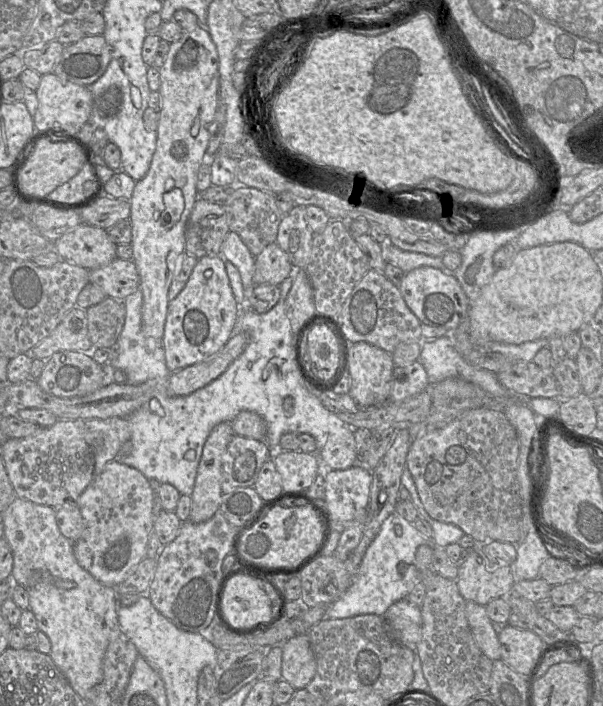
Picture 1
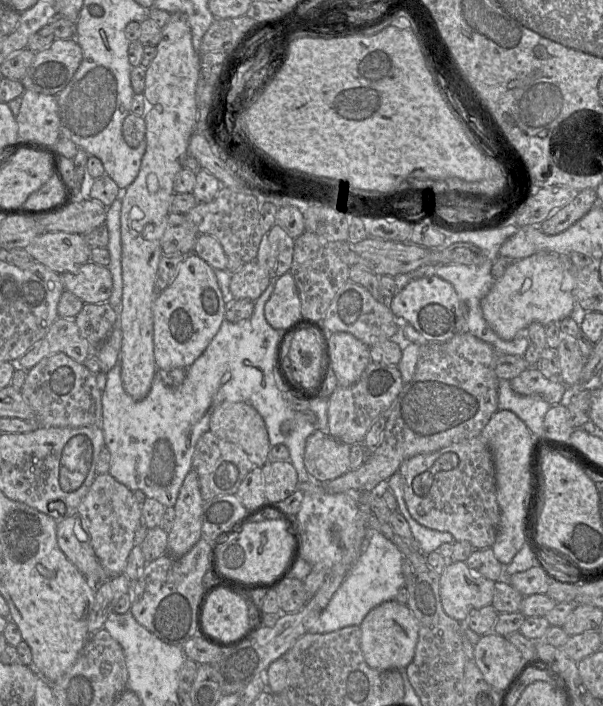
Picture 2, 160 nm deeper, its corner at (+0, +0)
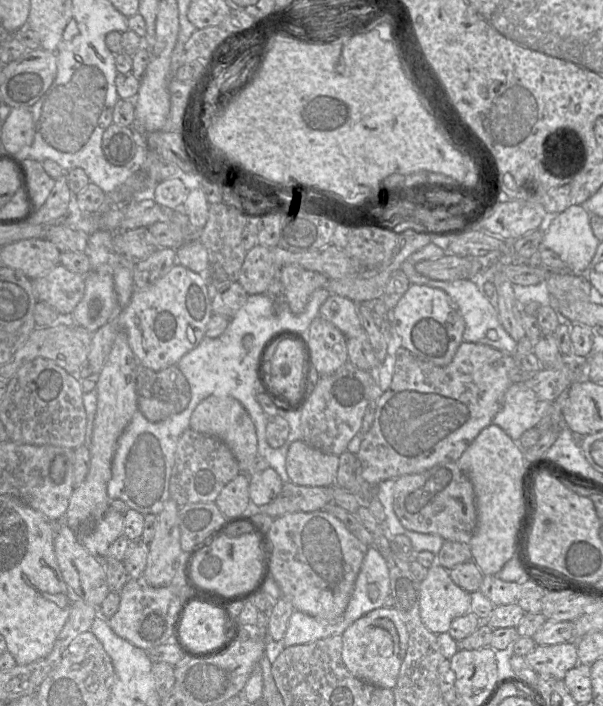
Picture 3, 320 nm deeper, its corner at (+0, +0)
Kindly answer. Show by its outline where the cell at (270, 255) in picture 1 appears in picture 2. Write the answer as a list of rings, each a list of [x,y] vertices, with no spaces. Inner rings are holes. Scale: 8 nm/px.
[[[256,260],[246,263],[231,273],[230,291],[234,299],[257,300],[271,283],[272,279]]]

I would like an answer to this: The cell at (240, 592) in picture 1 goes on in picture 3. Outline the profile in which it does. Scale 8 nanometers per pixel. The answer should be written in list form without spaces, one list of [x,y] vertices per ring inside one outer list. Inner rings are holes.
[[[194,601],[184,608],[175,630],[177,646],[187,653],[203,653],[224,640],[224,621],[221,609]]]

